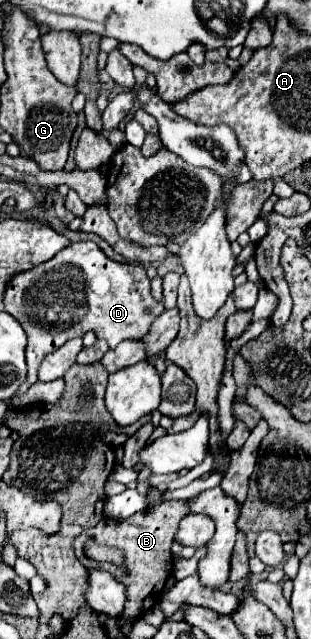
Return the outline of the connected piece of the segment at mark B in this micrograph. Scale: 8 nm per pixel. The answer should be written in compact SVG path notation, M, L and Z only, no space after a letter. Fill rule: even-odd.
M172 500L172 502L164 502L152 508L146 508L146 512L136 512L134 516L126 518L126 520L112 520L112 518L102 518L98 526L90 528L87 534L79 535L74 543L73 548L79 561L86 568L98 568L108 570L118 582L122 582L126 586L126 604L124 604L124 612L120 614L120 620L128 620L134 622L136 618L140 618L144 612L148 612L162 596L162 588L166 584L166 580L172 574L172 538L176 534L178 522L188 514L186 502L184 500ZM88 540L96 540L102 544L110 544L116 548L122 548L126 554L126 564L128 564L128 572L124 574L120 568L116 568L114 564L107 562L96 562L88 558L83 551L84 544Z

